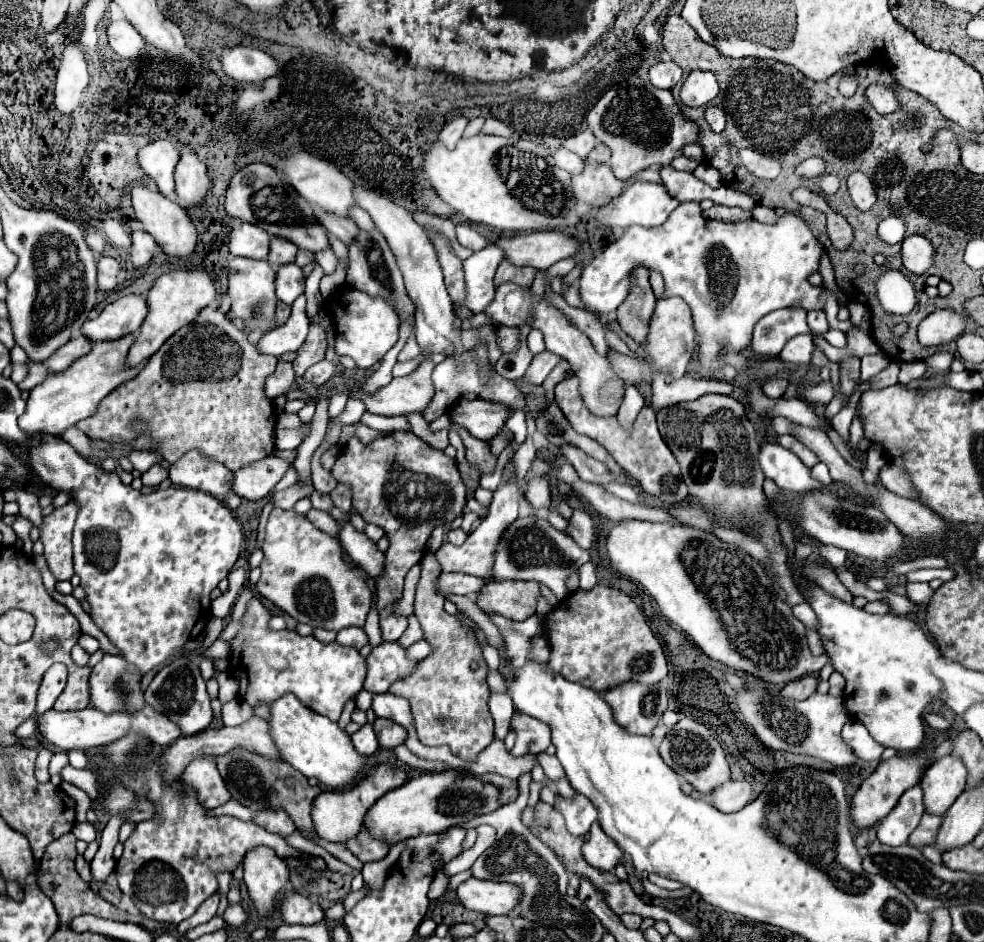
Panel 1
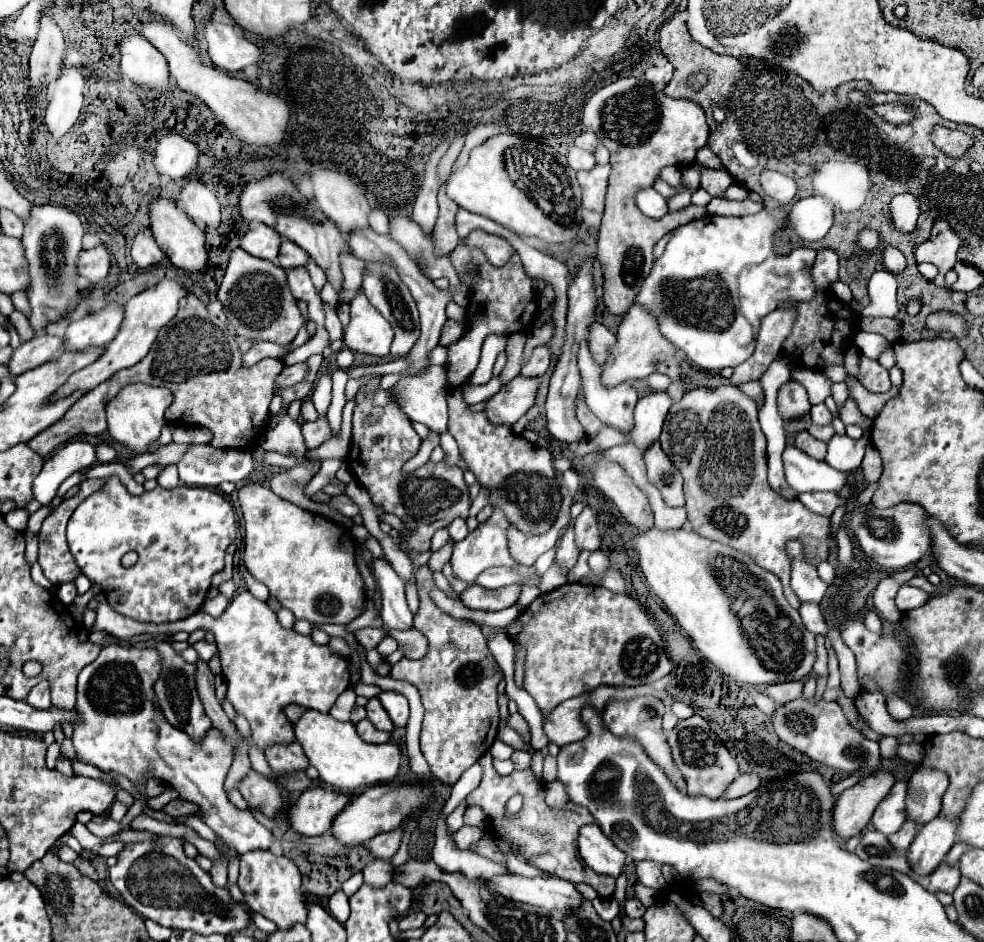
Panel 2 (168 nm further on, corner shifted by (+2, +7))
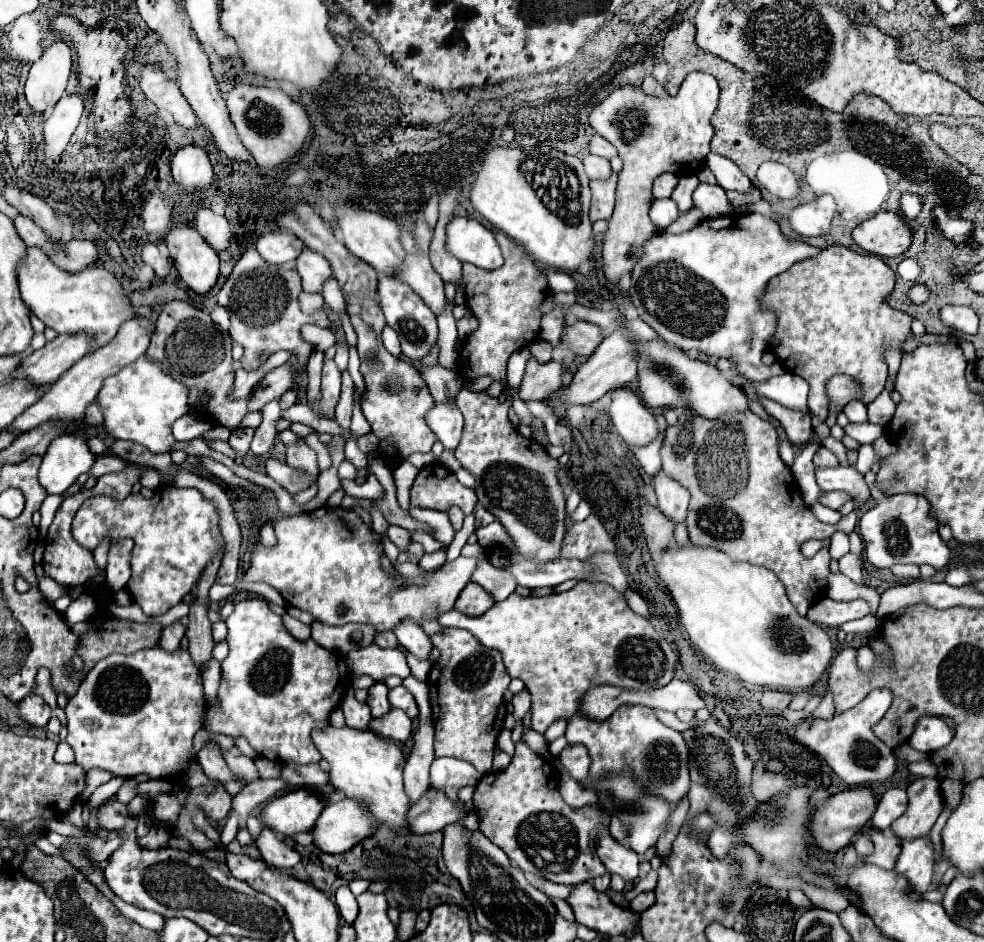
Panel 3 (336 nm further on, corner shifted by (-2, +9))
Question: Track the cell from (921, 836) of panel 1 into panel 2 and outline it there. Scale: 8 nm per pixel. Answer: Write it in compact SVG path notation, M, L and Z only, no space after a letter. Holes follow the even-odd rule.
M906 821L892 837L888 837L890 845L896 845L896 849L908 849L910 843L916 837L916 823L914 821Z

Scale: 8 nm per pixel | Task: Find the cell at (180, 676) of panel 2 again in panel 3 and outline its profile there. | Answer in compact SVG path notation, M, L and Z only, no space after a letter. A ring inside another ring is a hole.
M208 739L202 749L196 753L196 759L198 763L204 767L204 773L210 777L210 779L216 779L220 783L226 783L226 781L236 781L236 777L230 773L224 757L222 757L222 751L220 751L220 745L216 739Z

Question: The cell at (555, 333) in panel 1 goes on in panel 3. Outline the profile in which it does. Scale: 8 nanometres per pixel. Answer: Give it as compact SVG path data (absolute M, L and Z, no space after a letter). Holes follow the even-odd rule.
M610 391L610 401L610 421L628 445L648 445L658 435L652 409L634 391Z

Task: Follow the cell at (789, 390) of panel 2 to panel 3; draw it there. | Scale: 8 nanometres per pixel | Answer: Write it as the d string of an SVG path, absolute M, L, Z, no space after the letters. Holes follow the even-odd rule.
M764 401L764 407L772 417L776 417L782 423L782 427L792 443L804 445L806 441L812 439L812 423L810 423L808 411L794 411L776 401Z

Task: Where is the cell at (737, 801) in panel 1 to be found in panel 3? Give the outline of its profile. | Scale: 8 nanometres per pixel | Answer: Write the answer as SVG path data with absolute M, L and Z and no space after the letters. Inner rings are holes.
M762 771L758 773L752 783L750 783L750 795L758 801L762 799L770 799L772 795L776 795L778 791L784 791L786 787L790 787L790 779L786 779L784 775L778 775L778 773L770 773L770 771Z

